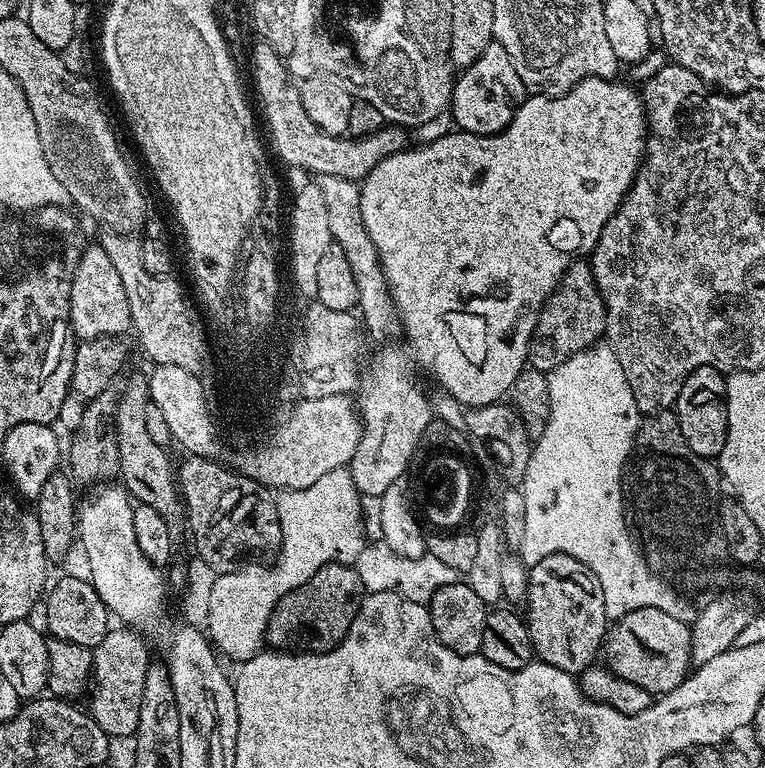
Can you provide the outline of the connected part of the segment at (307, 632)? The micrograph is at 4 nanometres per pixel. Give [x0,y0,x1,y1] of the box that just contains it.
[266,564,366,652]

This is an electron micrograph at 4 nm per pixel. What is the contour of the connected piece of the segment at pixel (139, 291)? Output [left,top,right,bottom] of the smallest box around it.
[98,230,212,377]

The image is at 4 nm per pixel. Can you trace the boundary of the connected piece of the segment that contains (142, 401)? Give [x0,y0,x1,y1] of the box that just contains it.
[116,375,186,542]

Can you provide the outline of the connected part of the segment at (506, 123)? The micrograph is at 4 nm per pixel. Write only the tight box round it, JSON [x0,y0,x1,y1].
[450,42,526,136]

